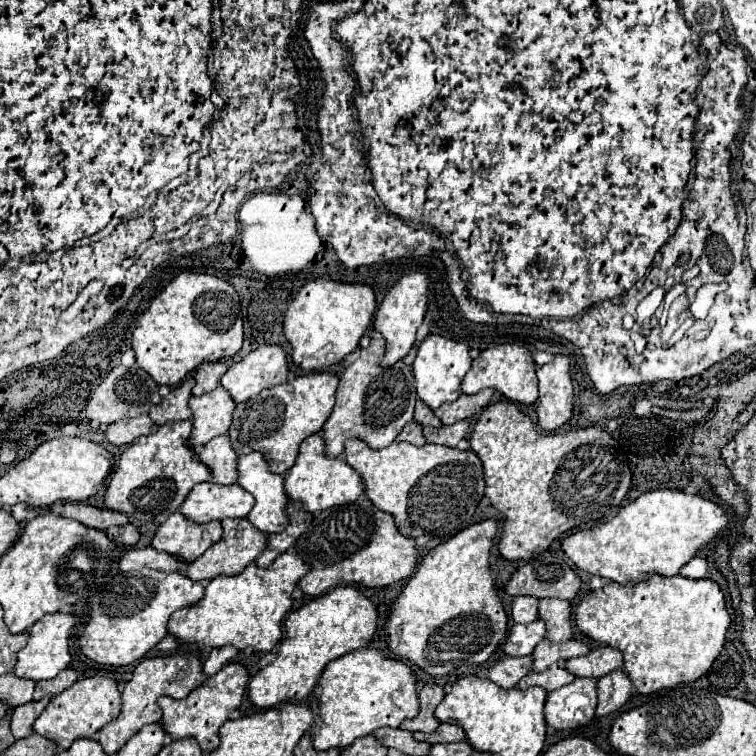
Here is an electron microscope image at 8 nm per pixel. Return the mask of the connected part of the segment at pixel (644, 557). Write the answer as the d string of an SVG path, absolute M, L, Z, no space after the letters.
M653 490L621 506L613 520L569 534L561 542L561 550L583 572L635 586L653 574L675 576L725 526L727 512L719 504L677 490Z

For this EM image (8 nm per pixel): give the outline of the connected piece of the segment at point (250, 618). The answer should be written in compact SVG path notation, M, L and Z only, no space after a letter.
M283 552L267 568L249 564L239 576L217 576L205 586L203 598L189 608L177 610L167 624L171 636L181 644L199 644L201 648L235 646L239 652L253 648L269 652L281 640L281 624L291 610L291 594L297 580L307 574L307 566L293 552Z

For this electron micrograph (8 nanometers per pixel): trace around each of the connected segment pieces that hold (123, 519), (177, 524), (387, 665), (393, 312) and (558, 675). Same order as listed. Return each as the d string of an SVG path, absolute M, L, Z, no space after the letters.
M65 502L61 514L81 522L87 528L97 528L97 530L107 530L109 526L127 524L127 516L123 516L121 512L111 512L107 508L95 508L85 502Z
M179 512L171 514L165 524L161 524L153 536L151 546L159 552L177 556L183 562L197 560L209 546L221 540L221 522L211 524L191 524Z
M361 648L333 660L325 666L317 680L319 700L319 726L311 730L315 750L347 748L357 738L369 736L377 728L397 728L403 720L415 718L419 700L415 690L415 676L401 660L389 660L379 650Z
M411 272L407 276L403 276L385 296L385 300L381 302L377 314L375 314L375 322L373 328L381 332L381 336L385 338L385 356L381 360L381 368L393 366L397 360L405 358L411 350L411 346L415 344L415 332L421 326L425 312L427 312L427 286L429 286L429 278L423 272Z
M565 660L555 662L551 668L547 668L545 672L529 672L525 678L519 680L517 688L525 690L529 686L541 686L545 692L553 692L565 684L571 684L575 678L569 676L569 672L565 670Z

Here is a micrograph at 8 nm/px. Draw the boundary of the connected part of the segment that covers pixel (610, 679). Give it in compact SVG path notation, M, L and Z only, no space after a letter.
M615 670L597 680L597 708L595 716L607 716L619 712L621 706L631 698L631 682L627 674Z

